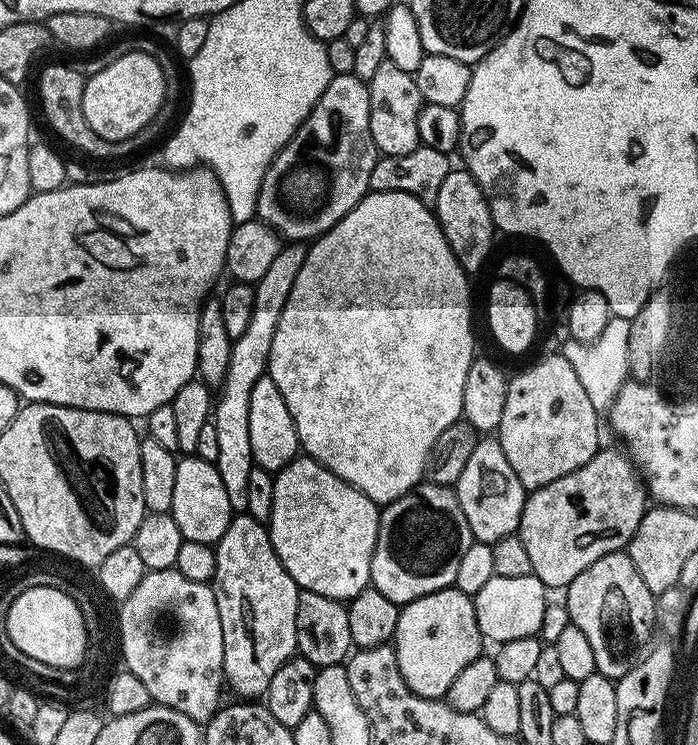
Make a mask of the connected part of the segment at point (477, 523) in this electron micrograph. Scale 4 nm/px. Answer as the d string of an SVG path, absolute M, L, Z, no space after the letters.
M482 438L476 443L454 487L458 506L462 506L466 522L470 522L473 541L492 545L498 542L498 538L506 538L519 529L526 490L522 482L518 482L518 474L514 474L514 469L510 467L506 450L502 450L499 439Z

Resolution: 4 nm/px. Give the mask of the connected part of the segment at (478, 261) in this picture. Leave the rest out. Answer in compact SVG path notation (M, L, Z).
M466 170L448 172L438 190L434 211L454 258L458 258L465 272L475 274L487 262L492 252L492 239L498 236L498 229L492 223L490 206L476 179Z

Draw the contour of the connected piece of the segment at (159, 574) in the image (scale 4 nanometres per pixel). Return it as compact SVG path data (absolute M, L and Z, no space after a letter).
M167 568L166 570L145 571L142 582L138 582L138 587L134 590L134 594L130 594L130 598L126 598L119 605L120 608L120 652L124 655L123 667L130 671L146 685L146 690L150 690L153 701L163 704L166 708L173 708L182 714L186 714L186 718L195 720L197 724L203 726L207 724L209 718L215 714L222 706L220 700L220 687L225 687L224 679L224 647L222 646L222 618L218 618L218 602L216 601L216 593L211 583L203 584L202 582L190 582L190 578L186 578L181 572L175 568Z

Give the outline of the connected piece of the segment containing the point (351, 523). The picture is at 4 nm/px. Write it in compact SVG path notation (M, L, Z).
M300 454L275 473L274 506L266 527L282 566L286 566L290 578L294 578L301 590L347 602L369 587L372 578L370 562L378 538L380 513L381 509L373 500L366 498L366 494L338 478L330 469L323 468L317 460Z

